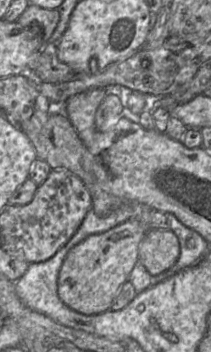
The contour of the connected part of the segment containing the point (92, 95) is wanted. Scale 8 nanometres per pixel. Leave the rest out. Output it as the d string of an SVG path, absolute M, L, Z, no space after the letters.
M121 85L106 86L78 93L65 102L65 114L87 148L97 131L95 116L104 98L109 94L126 97L131 92L133 90Z

